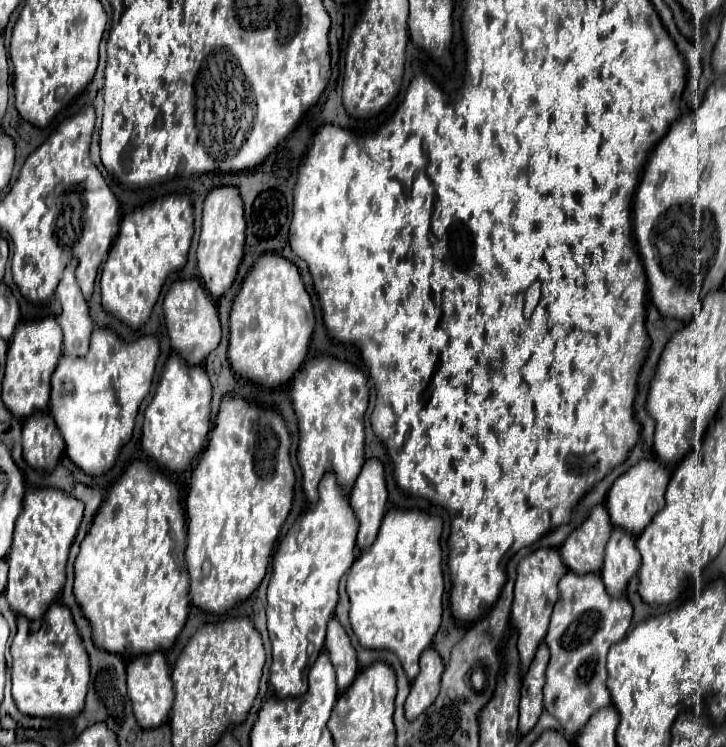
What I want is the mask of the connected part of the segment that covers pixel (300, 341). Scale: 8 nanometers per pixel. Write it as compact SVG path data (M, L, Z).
M262 254L244 278L230 312L228 360L236 374L270 390L280 390L302 368L314 332L314 308L298 268L278 256Z

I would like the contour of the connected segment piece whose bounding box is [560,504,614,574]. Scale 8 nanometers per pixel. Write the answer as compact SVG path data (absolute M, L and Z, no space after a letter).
M598 504L590 516L560 546L560 556L568 570L578 574L600 572L604 548L612 532L610 516L604 504Z

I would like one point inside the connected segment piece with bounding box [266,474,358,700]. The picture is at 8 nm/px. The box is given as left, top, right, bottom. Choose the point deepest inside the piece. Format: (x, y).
(306, 570)

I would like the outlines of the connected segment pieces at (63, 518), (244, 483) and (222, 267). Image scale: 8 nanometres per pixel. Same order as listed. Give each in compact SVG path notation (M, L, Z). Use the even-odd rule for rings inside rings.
M32 488L24 496L24 508L14 526L14 542L12 542L10 554L6 556L10 570L8 570L8 584L6 584L4 596L6 596L12 612L28 618L34 624L34 628L38 628L38 624L42 624L42 616L46 614L46 608L58 600L58 596L66 584L68 554L70 554L70 546L74 542L74 536L78 532L78 526L82 522L82 510L84 510L84 504L80 500L74 500L72 496L68 496L56 488Z
M224 398L220 404L220 412L216 418L216 426L210 432L210 440L206 446L206 452L202 452L202 456L198 458L198 464L192 470L192 478L190 478L190 494L186 498L186 518L188 518L188 548L186 548L186 564L188 564L188 574L190 574L190 596L194 606L198 606L204 612L214 612L214 614L224 614L226 610L234 608L238 602L244 602L262 582L262 578L266 576L268 570L268 562L274 554L274 544L278 540L278 534L282 530L282 524L286 522L290 508L292 508L292 498L294 498L294 468L290 462L290 434L288 428L284 424L284 418L274 412L274 410L264 410L258 406L252 406L250 402L242 400L242 398Z
M234 186L214 188L204 202L202 234L198 242L198 272L202 276L204 288L210 292L212 298L220 298L234 284L238 266L244 256L244 240L246 240L246 220L238 188Z

